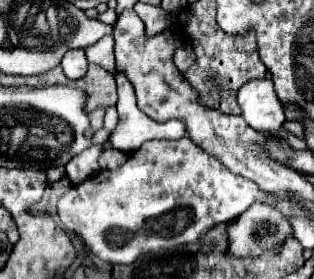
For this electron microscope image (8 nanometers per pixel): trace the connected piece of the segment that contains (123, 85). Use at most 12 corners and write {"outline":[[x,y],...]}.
{"outline":[[119,72],[111,134],[117,150],[133,152],[147,140],[187,136],[185,122],[157,124],[135,104],[133,86]]}

